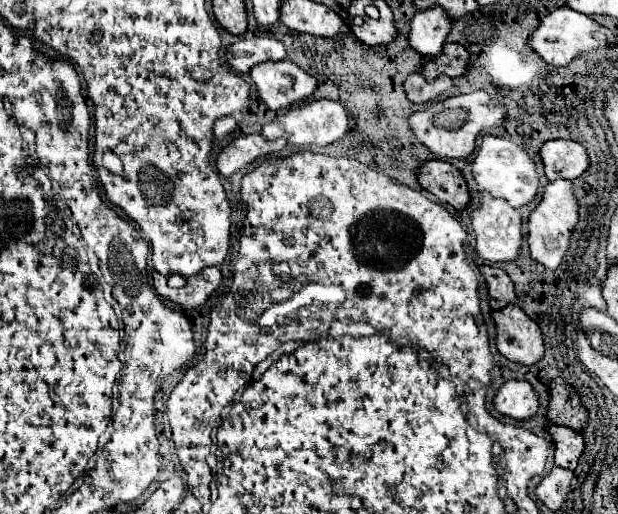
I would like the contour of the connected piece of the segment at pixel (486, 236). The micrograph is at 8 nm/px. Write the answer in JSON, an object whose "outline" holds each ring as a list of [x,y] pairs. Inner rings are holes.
{"outline":[[[481,193],[481,207],[471,213],[471,225],[475,233],[475,249],[479,257],[485,261],[493,263],[503,263],[503,261],[517,261],[521,255],[521,245],[523,245],[523,231],[521,231],[521,215],[515,207],[505,203],[505,199],[493,199],[489,193]]]}

